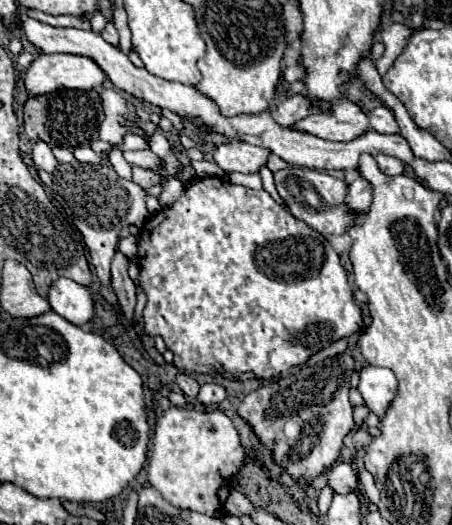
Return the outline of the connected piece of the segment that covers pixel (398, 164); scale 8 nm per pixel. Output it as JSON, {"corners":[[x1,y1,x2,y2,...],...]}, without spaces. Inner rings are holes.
{"corners":[[376,155,376,163,388,175,402,175,404,171,404,163,392,155]]}

